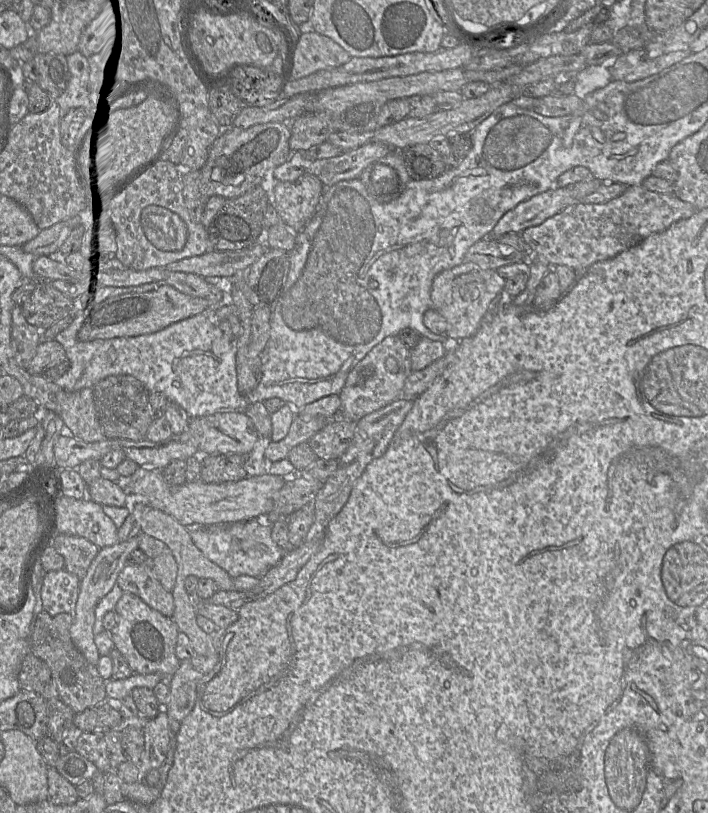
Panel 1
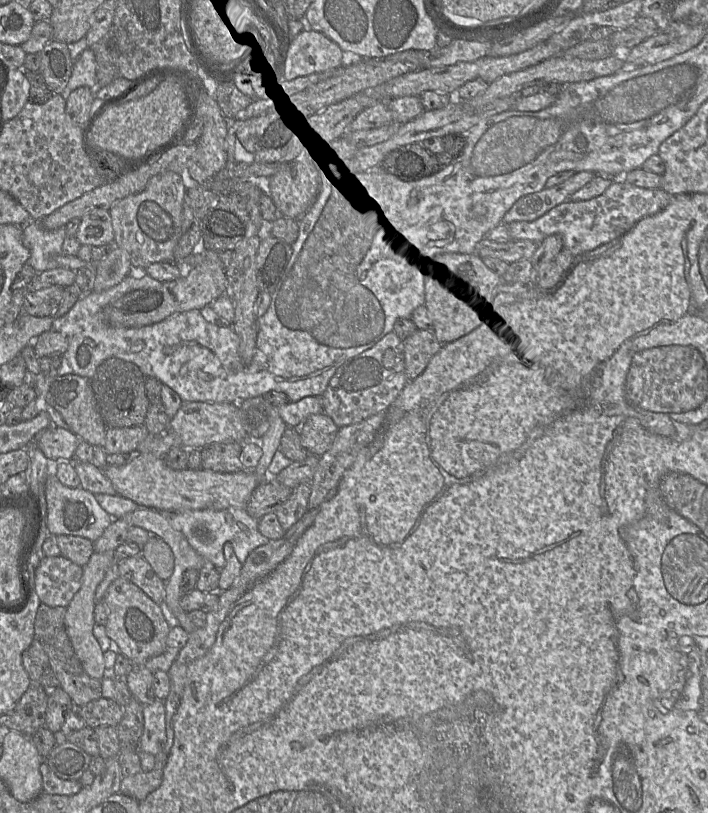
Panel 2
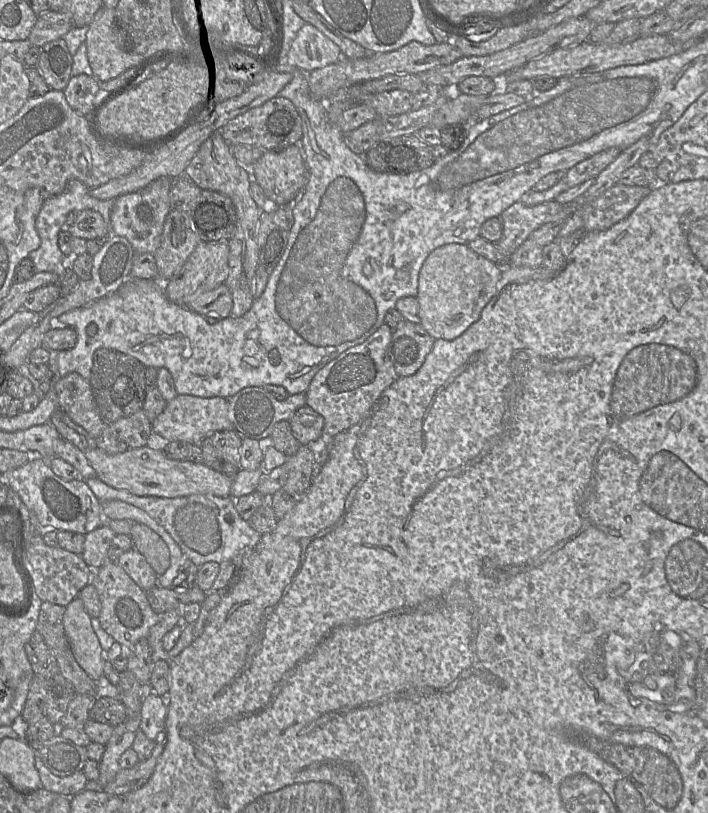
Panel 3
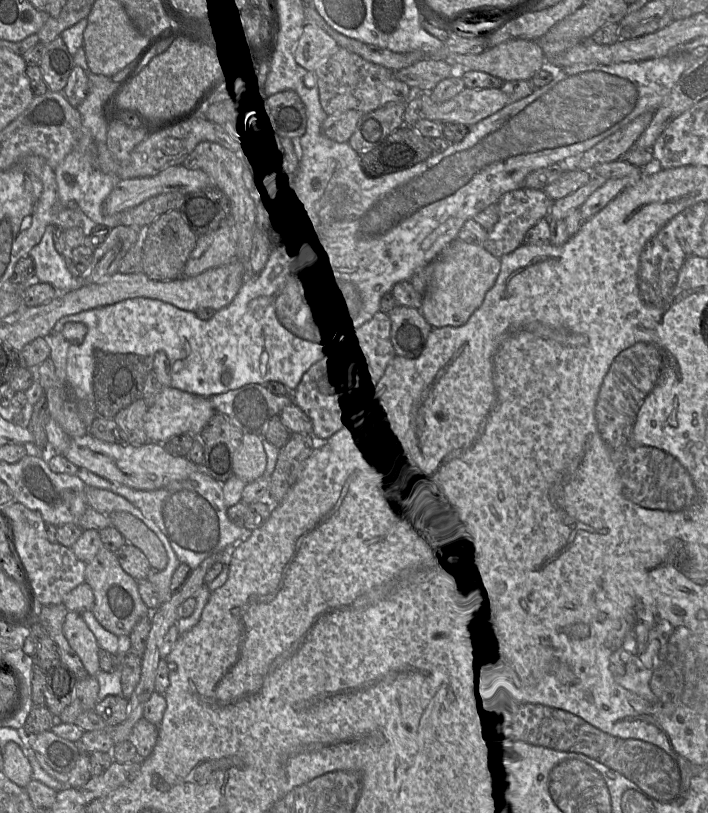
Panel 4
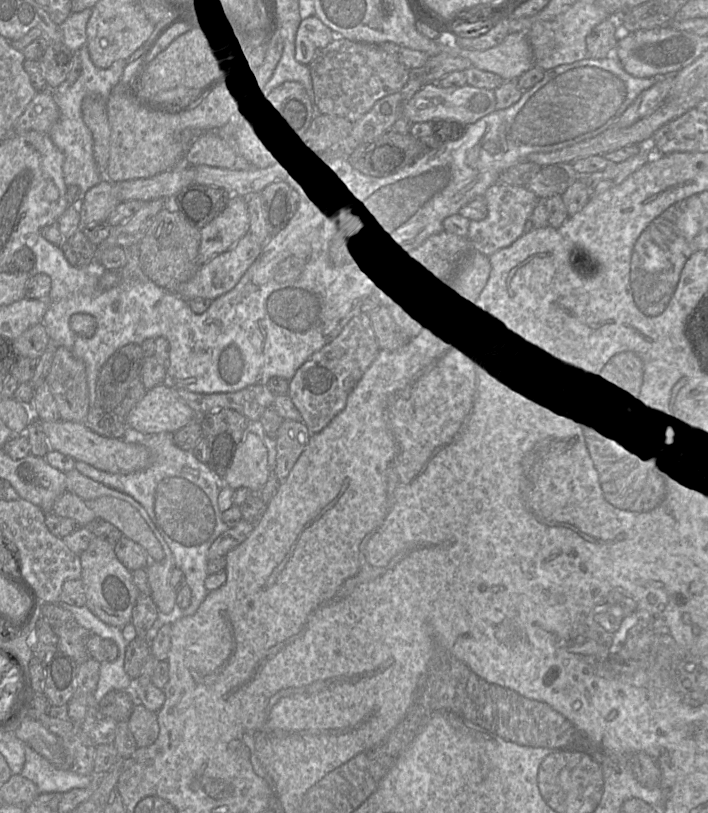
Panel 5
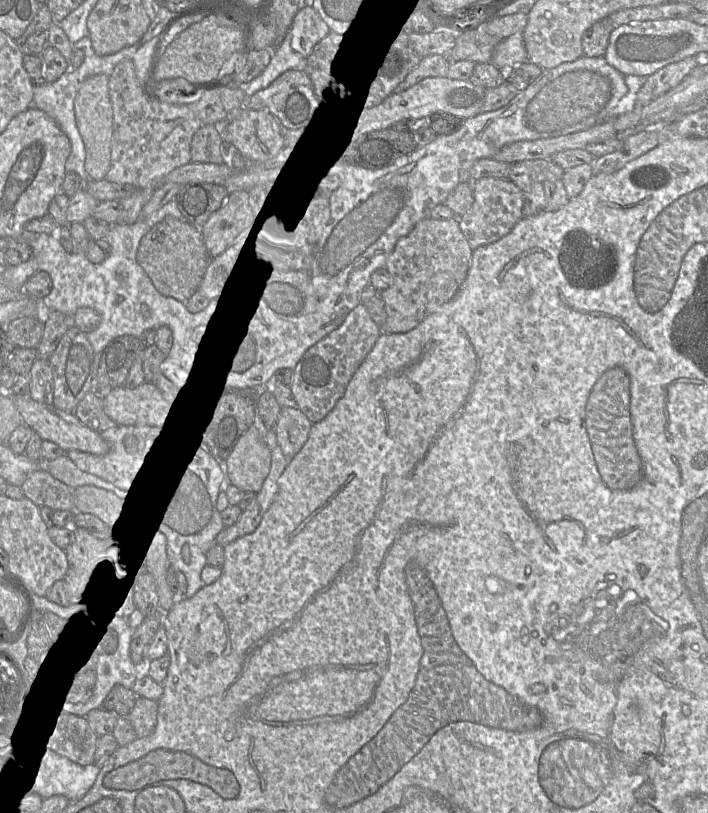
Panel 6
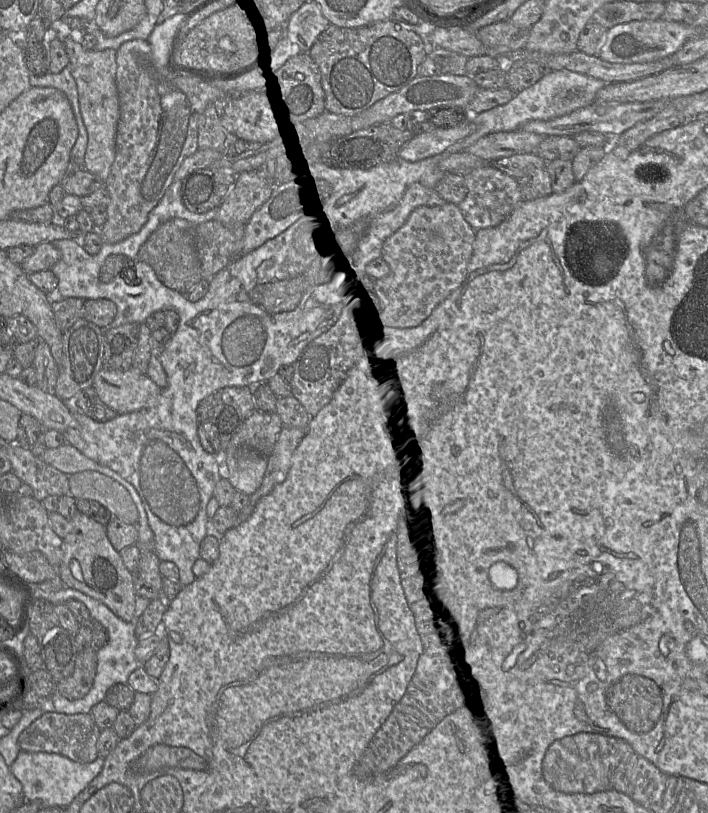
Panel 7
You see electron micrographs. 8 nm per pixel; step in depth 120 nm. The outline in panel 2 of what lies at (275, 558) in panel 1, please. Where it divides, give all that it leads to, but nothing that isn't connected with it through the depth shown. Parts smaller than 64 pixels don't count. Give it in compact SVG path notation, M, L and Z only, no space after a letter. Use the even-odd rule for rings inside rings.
M201 509L160 513L168 519L174 529L183 533L198 554L209 560L218 570L226 564L223 552L226 543L231 545L235 556L243 564L255 548L269 542L269 539L259 532L258 520L251 517L245 509Z

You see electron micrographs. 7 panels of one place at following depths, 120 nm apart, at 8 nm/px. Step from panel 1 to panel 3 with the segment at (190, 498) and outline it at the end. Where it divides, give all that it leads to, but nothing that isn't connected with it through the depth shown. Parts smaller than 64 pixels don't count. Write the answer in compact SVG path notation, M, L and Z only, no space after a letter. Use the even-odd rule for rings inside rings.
M144 446L129 448L123 453L108 454L100 448L88 447L85 457L96 472L96 477L105 484L126 490L137 496L175 498L192 494L211 494L229 497L233 478L219 473L205 465L189 460L179 461L168 458L164 451Z

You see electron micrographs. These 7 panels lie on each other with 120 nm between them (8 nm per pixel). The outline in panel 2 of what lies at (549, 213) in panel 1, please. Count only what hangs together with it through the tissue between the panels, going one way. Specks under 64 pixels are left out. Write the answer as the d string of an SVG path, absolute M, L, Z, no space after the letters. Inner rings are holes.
M578 171L572 177L556 186L522 196L504 215L502 222L508 225L515 221L536 220L553 207L570 201L571 195L595 176L596 174L591 171Z

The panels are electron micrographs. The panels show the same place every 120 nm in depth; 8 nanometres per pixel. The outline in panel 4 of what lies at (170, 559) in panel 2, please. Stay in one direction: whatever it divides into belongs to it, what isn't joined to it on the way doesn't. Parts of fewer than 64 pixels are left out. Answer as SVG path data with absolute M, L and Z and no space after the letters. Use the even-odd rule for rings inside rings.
M117 511L109 515L112 526L125 538L126 542L139 548L149 561L152 570L164 570L168 563L166 549L143 521L128 512Z

